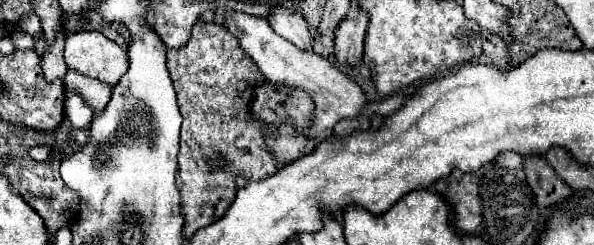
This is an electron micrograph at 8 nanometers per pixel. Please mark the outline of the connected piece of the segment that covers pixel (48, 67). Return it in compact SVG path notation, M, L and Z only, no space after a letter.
M58 30L54 44L44 54L44 76L48 82L58 80L58 76L60 80L64 80L66 76L68 69L64 59L65 38L66 30Z

